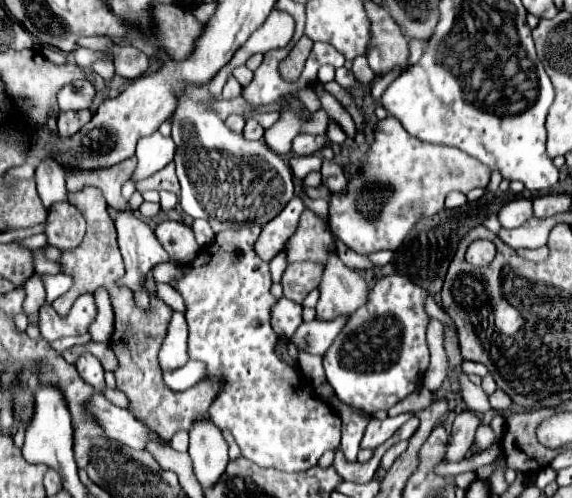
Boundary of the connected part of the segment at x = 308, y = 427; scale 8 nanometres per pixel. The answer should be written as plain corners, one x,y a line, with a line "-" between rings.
260,226
218,232
216,240
210,244
210,250
200,252
190,264
182,266
180,276
176,276
170,284
180,292
186,304
190,360
200,360
206,364
206,378
218,376
224,380
222,390
212,402
212,422
220,430
230,430
242,450
242,456
258,466
284,472
302,472
316,466
324,452
340,446
340,416
314,394
314,388
306,382
302,372
296,366
286,364
276,352
280,338
270,324
276,298
270,292
272,280
268,264
262,262
252,248
258,236

